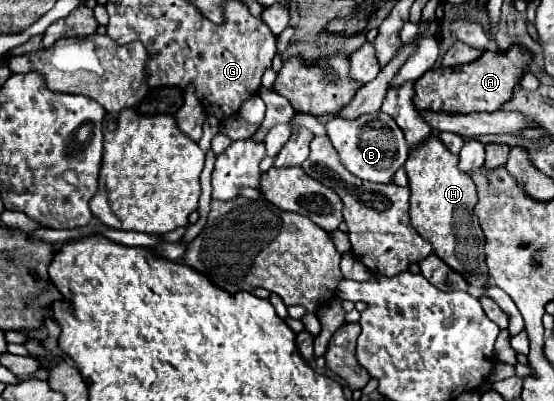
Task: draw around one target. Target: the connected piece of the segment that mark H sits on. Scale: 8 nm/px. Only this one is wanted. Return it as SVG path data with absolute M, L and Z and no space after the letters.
M432 135L410 151L404 165L410 179L410 219L414 229L432 245L432 251L456 273L468 279L468 285L484 289L490 285L488 267L484 271L484 233L474 215L478 201L474 181L458 169L458 157Z

